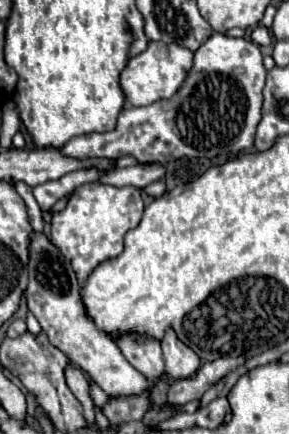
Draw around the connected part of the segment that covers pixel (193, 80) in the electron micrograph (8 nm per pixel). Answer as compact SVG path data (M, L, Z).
M219 32L195 52L193 68L187 74L183 86L167 100L153 102L149 106L129 106L121 112L117 128L103 134L77 136L67 142L61 152L75 158L119 158L119 154L131 154L139 164L167 164L179 158L215 158L225 154L241 154L253 150L255 126L259 126L261 106L263 106L263 86L265 86L265 66L261 50L255 42L245 38L227 38Z

